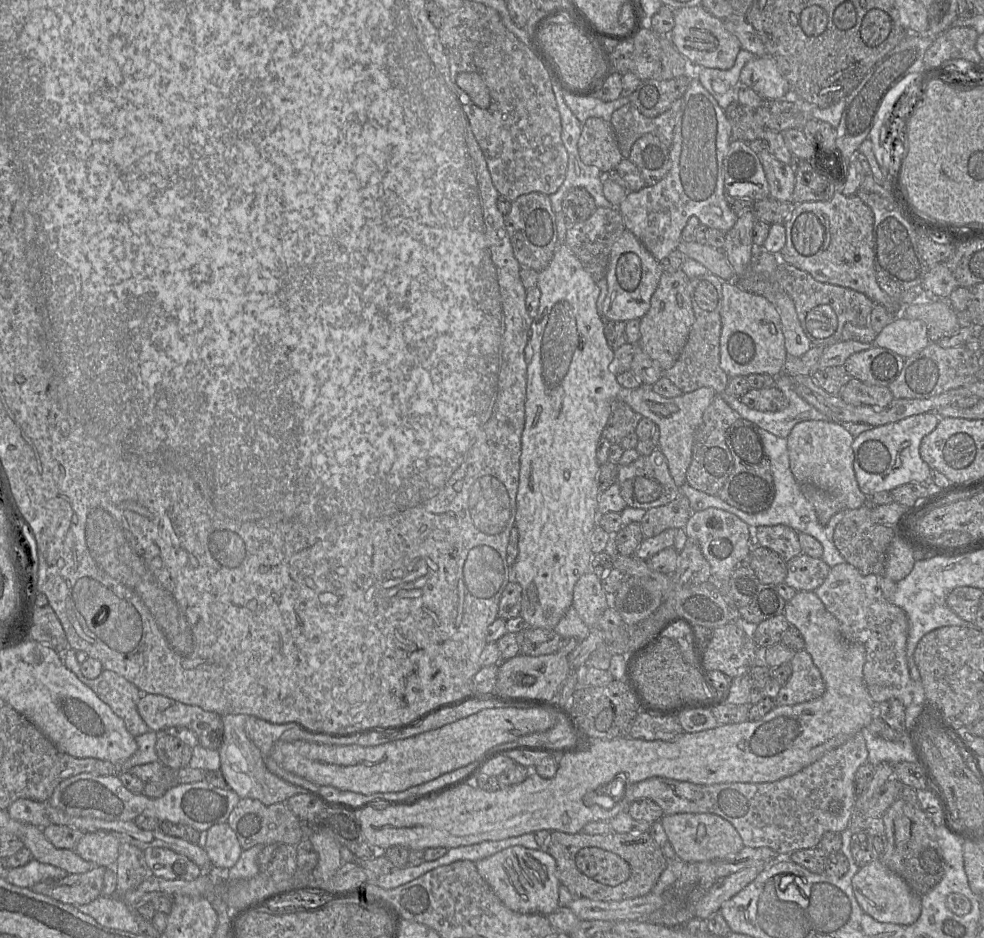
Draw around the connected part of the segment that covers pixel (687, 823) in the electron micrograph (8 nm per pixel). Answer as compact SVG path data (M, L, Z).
M679 813L663 815L659 820L678 858L685 863L725 859L736 855L744 847L734 826L711 813Z

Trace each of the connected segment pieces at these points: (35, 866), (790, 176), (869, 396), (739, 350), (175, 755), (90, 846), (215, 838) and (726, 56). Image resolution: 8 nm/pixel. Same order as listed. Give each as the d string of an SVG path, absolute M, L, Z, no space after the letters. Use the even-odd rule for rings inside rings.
M33 859L24 866L11 868L5 880L18 887L31 888L39 882L61 880L67 875L68 873L61 868Z
M767 150L758 152L769 185L769 196L780 202L791 202L795 187L795 168L773 157Z
M852 378L839 395L848 404L873 407L885 407L894 399L888 386L869 385L856 378Z
M734 281L722 283L720 366L730 377L750 374L779 376L787 359L777 308L765 296L741 289Z
M158 731L155 745L158 760L173 770L188 767L192 748L175 736Z
M104 832L84 833L74 851L96 866L114 866L119 855L120 840Z
M227 823L216 824L201 832L201 847L217 871L226 871L239 859L243 851L239 841Z
M701 5L680 8L674 11L674 27L669 35L677 51L689 62L691 68L715 68L720 70L730 69L741 50L739 41L724 26L724 21L708 13Z

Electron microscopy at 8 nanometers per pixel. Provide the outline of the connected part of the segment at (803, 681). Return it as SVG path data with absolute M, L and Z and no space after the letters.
M805 649L797 651L789 663L792 673L774 699L776 706L795 705L821 697L825 682L811 655Z

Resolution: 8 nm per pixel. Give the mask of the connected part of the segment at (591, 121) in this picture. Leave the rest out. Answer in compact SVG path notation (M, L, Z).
M591 117L582 124L577 148L581 161L588 166L597 167L602 173L615 170L616 166L623 159L610 121L602 118Z

